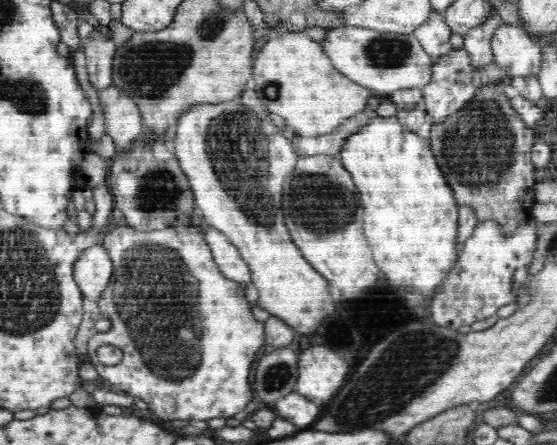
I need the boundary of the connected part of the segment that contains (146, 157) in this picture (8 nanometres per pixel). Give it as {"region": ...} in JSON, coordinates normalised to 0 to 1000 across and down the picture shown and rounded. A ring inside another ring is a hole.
{"region":[[[278,310],[275,324],[264,324],[260,342],[257,342],[253,324],[242,328],[239,319],[232,342],[224,342],[217,351],[208,346],[194,366],[192,402],[197,407],[199,431],[206,431],[206,470],[221,476],[228,508],[235,510],[239,519],[293,519],[293,512],[314,508],[325,494],[325,485],[332,490],[332,485],[346,481],[346,467],[352,465],[341,409],[334,391],[321,378],[318,351],[311,351],[311,342],[296,328],[296,319],[289,310]]]}

